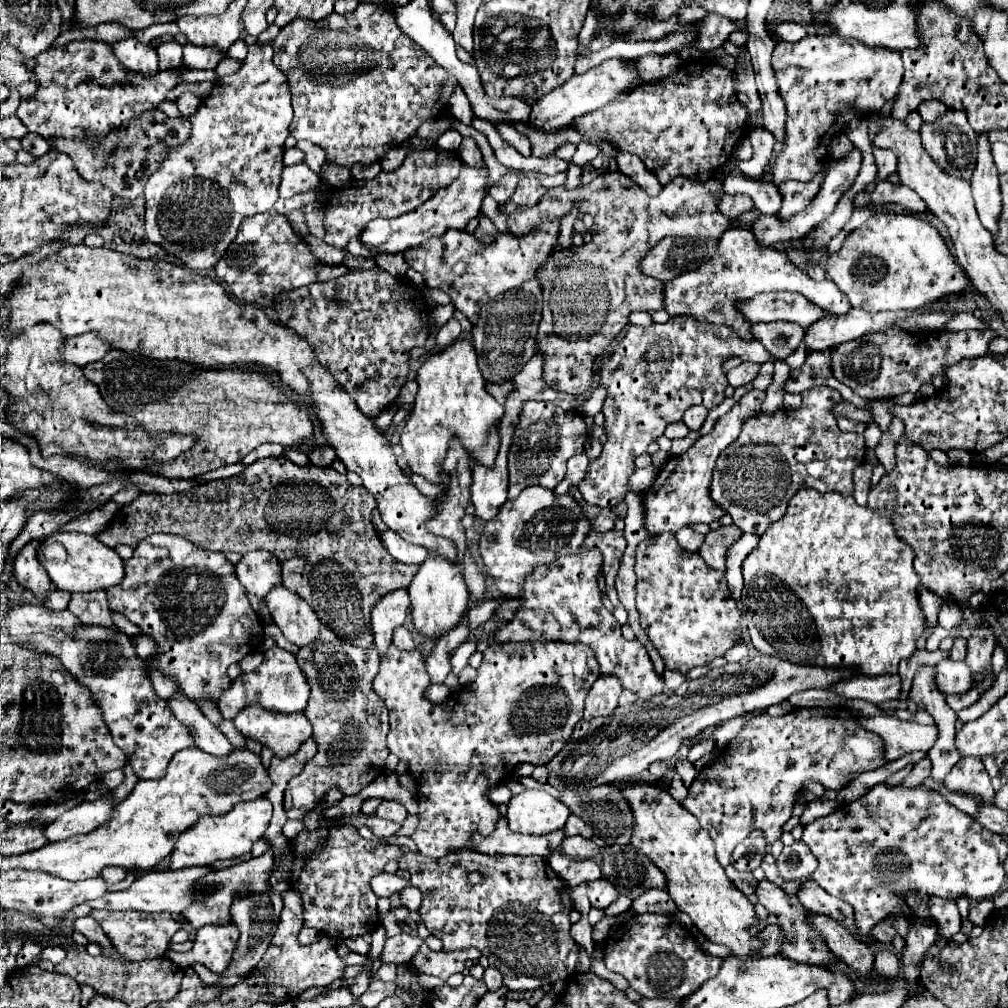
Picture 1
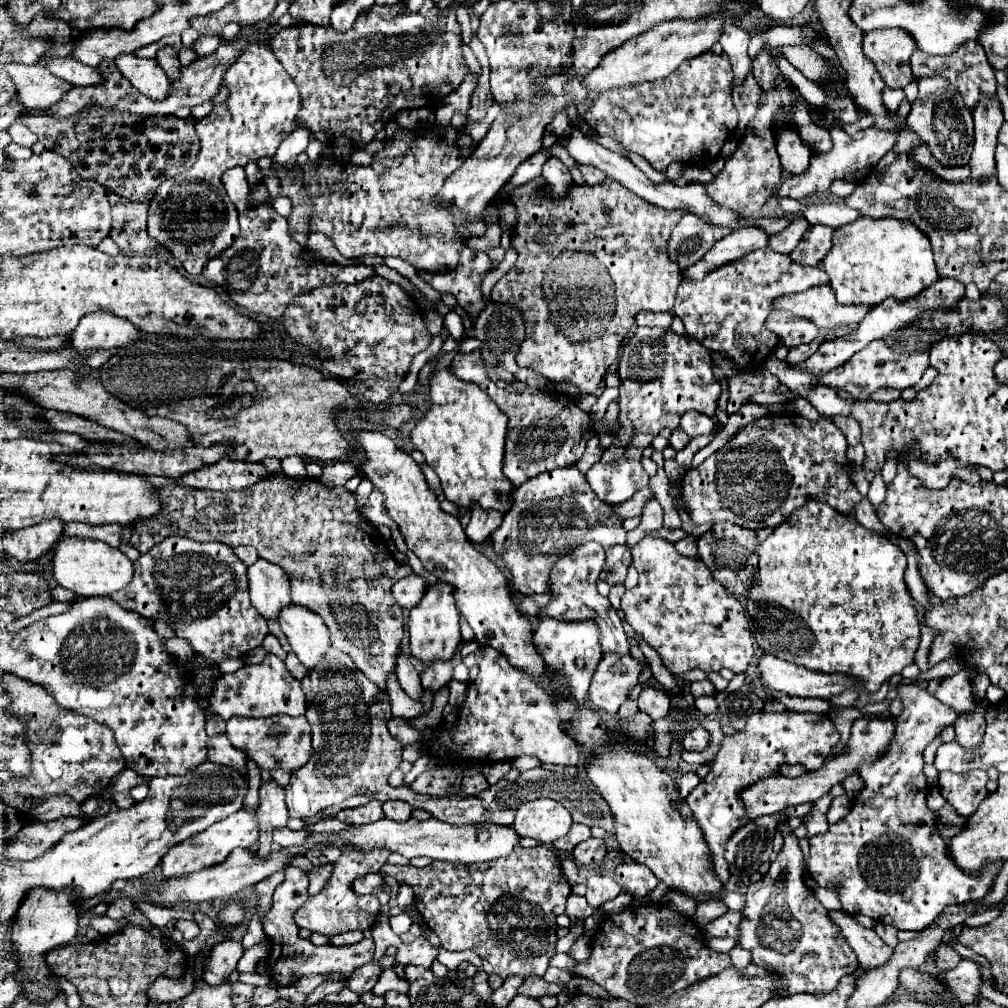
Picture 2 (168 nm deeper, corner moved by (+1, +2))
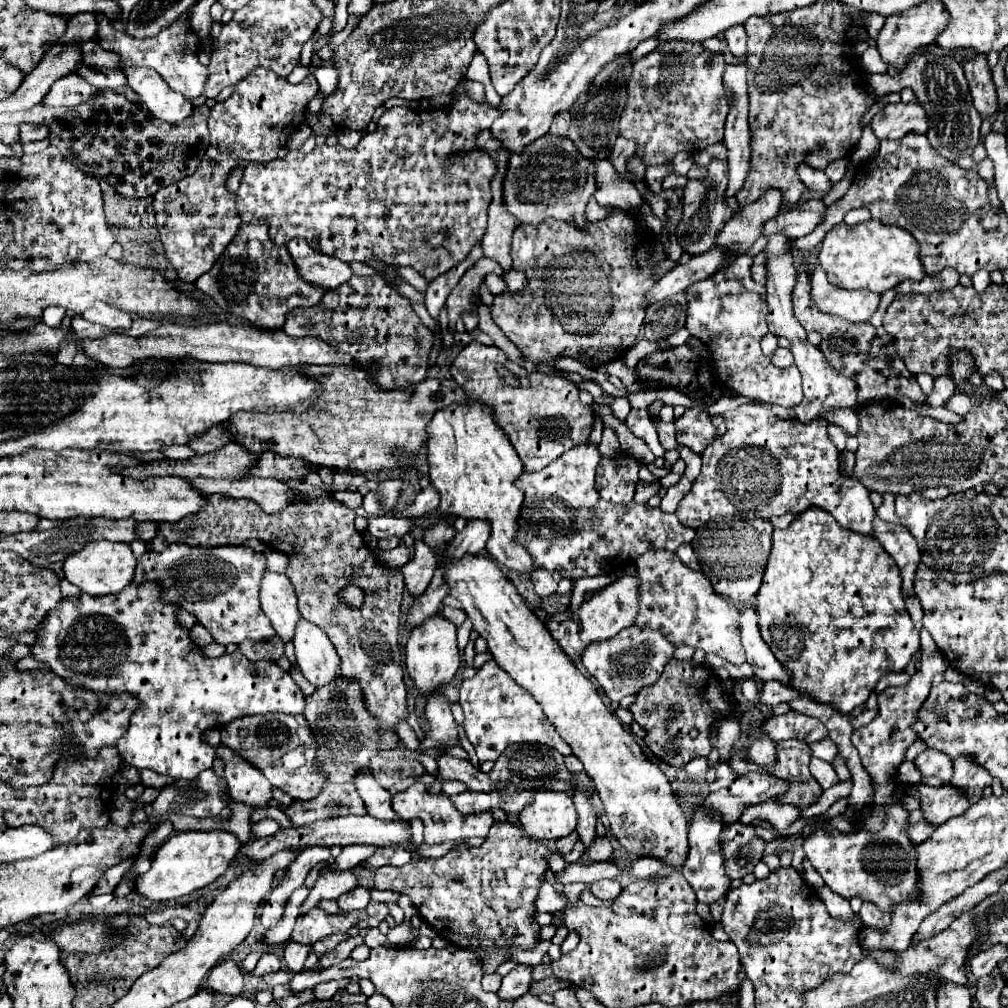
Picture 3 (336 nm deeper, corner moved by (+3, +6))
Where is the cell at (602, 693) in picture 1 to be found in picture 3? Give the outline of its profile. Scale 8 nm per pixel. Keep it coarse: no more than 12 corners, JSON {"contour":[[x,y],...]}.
{"contour":[[621,630],[581,664],[613,702],[655,684],[675,646],[659,630]]}

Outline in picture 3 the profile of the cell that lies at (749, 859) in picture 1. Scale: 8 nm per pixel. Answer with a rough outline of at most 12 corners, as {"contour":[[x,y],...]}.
{"contour":[[749,824],[721,830],[731,880],[753,872],[765,842]]}

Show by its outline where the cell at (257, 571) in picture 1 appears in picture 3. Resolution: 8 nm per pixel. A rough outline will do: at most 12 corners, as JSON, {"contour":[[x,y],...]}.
{"contour":[[267,572],[261,608],[283,642],[301,620],[287,576]]}

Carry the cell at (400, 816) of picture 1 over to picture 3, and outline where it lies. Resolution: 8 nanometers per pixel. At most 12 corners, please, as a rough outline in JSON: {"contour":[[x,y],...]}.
{"contour":[[415,782],[393,796],[403,820],[420,818],[424,841],[487,836],[493,814],[461,814],[447,794]]}

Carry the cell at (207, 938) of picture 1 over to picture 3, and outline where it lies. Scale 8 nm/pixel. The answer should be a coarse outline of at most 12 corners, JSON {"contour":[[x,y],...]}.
{"contour":[[229,958],[207,976],[211,990],[243,994],[243,974]]}

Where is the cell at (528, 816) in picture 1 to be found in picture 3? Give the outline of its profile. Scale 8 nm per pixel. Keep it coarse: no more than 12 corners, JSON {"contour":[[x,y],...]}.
{"contour":[[537,792],[519,822],[535,840],[575,830],[577,810],[565,792]]}

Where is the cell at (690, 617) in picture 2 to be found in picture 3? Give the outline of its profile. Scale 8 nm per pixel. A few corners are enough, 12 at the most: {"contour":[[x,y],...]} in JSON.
{"contour":[[677,554],[635,558],[637,626],[745,662],[739,610]]}

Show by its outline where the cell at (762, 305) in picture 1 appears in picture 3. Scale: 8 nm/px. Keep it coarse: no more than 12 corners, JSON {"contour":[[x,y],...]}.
{"contour":[[819,266],[811,296],[819,310],[851,322],[869,320],[881,294],[843,290]]}

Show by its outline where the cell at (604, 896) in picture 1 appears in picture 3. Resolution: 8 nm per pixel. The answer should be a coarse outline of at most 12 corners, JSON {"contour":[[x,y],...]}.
{"contour":[[599,880],[591,892],[599,900],[615,900],[621,894],[617,880]]}

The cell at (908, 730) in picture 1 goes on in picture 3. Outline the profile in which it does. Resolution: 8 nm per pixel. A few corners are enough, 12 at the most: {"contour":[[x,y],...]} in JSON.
{"contour":[[767,772],[739,776],[711,792],[705,810],[723,824],[739,820],[747,806],[785,794],[789,784]]}

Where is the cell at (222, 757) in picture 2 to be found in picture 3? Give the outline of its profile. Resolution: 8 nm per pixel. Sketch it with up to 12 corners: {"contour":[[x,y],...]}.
{"contour":[[223,744],[227,786],[235,802],[263,808],[273,786]]}

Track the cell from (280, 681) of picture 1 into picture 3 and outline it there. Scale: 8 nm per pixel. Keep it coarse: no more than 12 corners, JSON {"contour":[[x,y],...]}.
{"contour":[[159,582],[63,598],[33,656],[141,700],[117,742],[193,780],[205,730],[305,696],[273,660],[205,658]]}

